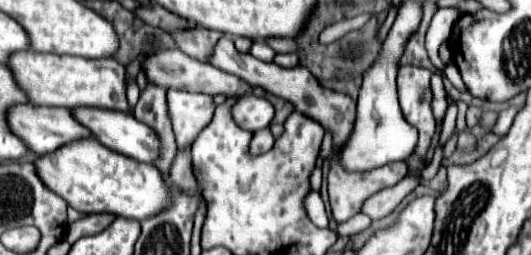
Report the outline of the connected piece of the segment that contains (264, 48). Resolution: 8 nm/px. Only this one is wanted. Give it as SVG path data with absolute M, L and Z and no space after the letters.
M256 40L256 44L252 44L250 46L250 54L254 56L254 58L262 58L264 62L270 62L272 58L274 58L274 50L268 46L268 44L264 44L264 42L260 42L260 40Z

